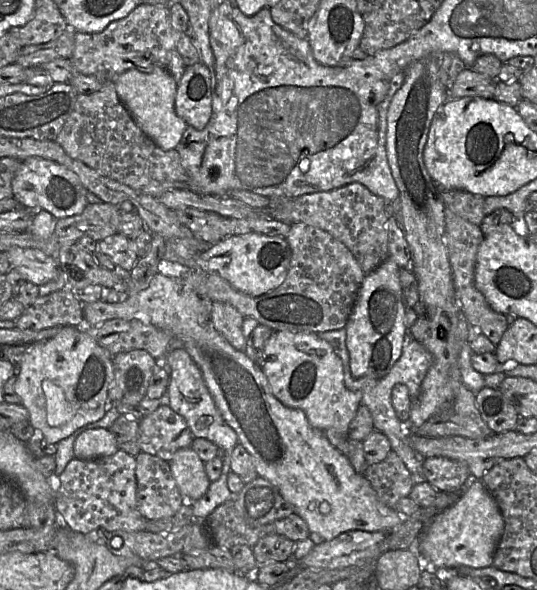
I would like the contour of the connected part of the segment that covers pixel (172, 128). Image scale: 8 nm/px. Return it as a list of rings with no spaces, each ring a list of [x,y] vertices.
[[[155,67],[149,73],[130,69],[114,76],[113,79],[119,100],[142,132],[161,149],[165,151],[176,150],[188,125],[175,112],[178,84],[173,76],[165,68]]]

